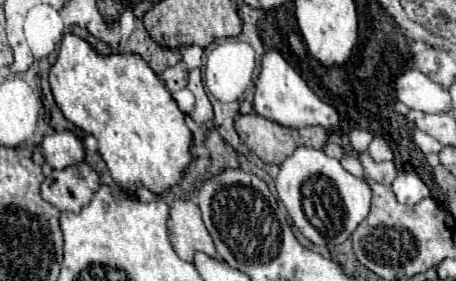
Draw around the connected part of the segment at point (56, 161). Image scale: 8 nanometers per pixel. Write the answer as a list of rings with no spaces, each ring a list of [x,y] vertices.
[[[62,130],[62,132],[44,136],[40,148],[42,148],[46,164],[54,170],[62,170],[66,166],[72,166],[84,160],[82,142],[70,130]]]

